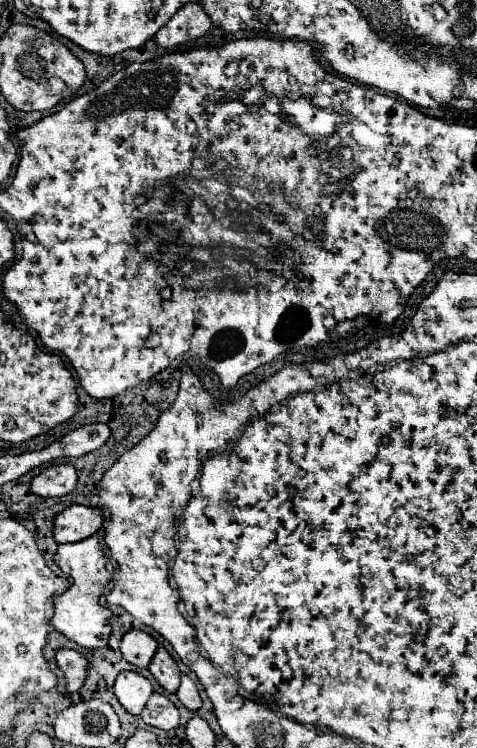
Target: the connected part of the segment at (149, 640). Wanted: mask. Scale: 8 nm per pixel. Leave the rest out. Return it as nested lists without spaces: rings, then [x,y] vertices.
[[[134,628],[134,630],[124,634],[120,652],[130,664],[134,664],[138,668],[148,668],[156,648],[158,648],[158,642],[150,634],[146,634],[144,630]]]

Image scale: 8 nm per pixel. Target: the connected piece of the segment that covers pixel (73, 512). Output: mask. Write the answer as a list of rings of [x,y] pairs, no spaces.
[[[68,506],[54,520],[54,538],[58,544],[78,542],[98,532],[102,526],[100,508]]]

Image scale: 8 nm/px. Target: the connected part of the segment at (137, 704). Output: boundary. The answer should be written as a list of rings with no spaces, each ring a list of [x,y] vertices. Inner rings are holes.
[[[120,672],[114,684],[114,694],[120,700],[120,704],[134,716],[140,716],[142,708],[146,706],[150,694],[152,694],[152,684],[138,672]]]

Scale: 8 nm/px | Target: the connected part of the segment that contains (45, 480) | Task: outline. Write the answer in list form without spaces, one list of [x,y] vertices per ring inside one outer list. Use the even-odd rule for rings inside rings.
[[[56,464],[46,470],[42,470],[34,480],[32,480],[32,492],[44,498],[56,498],[70,494],[76,488],[78,474],[74,466],[70,464]]]

